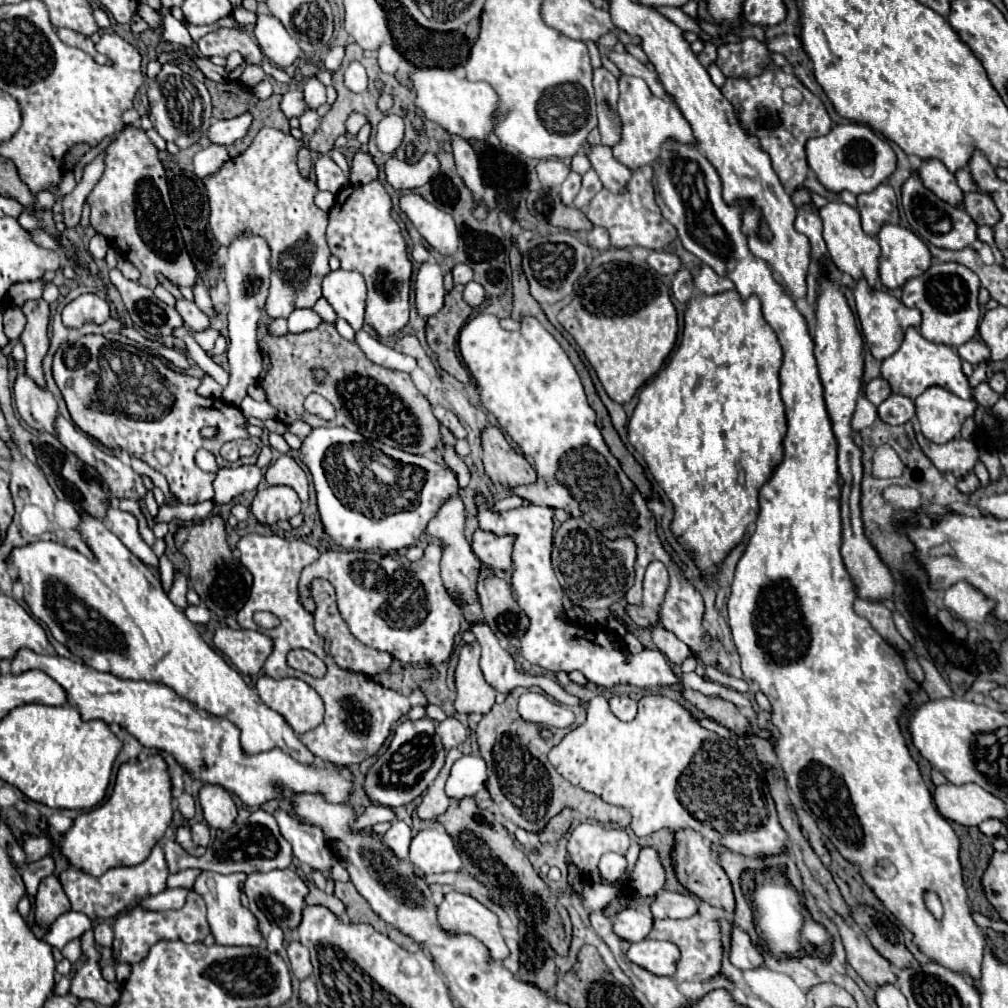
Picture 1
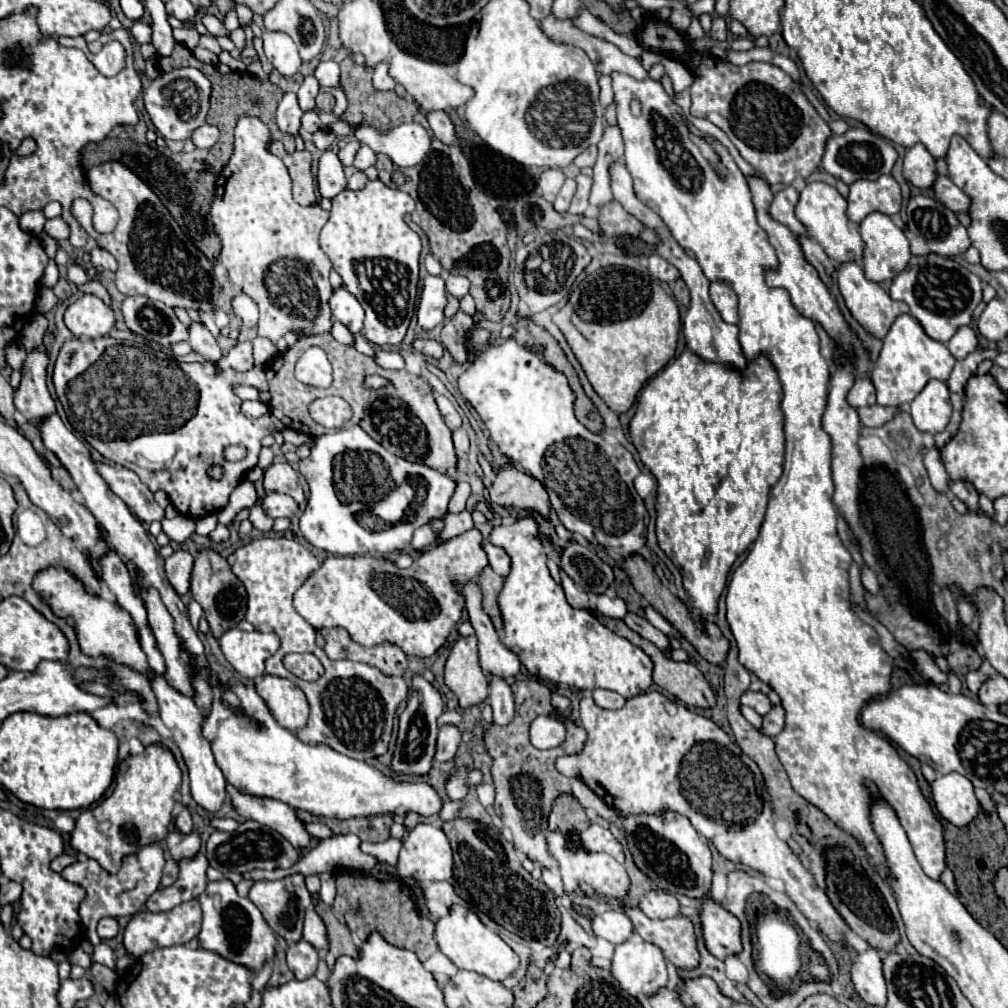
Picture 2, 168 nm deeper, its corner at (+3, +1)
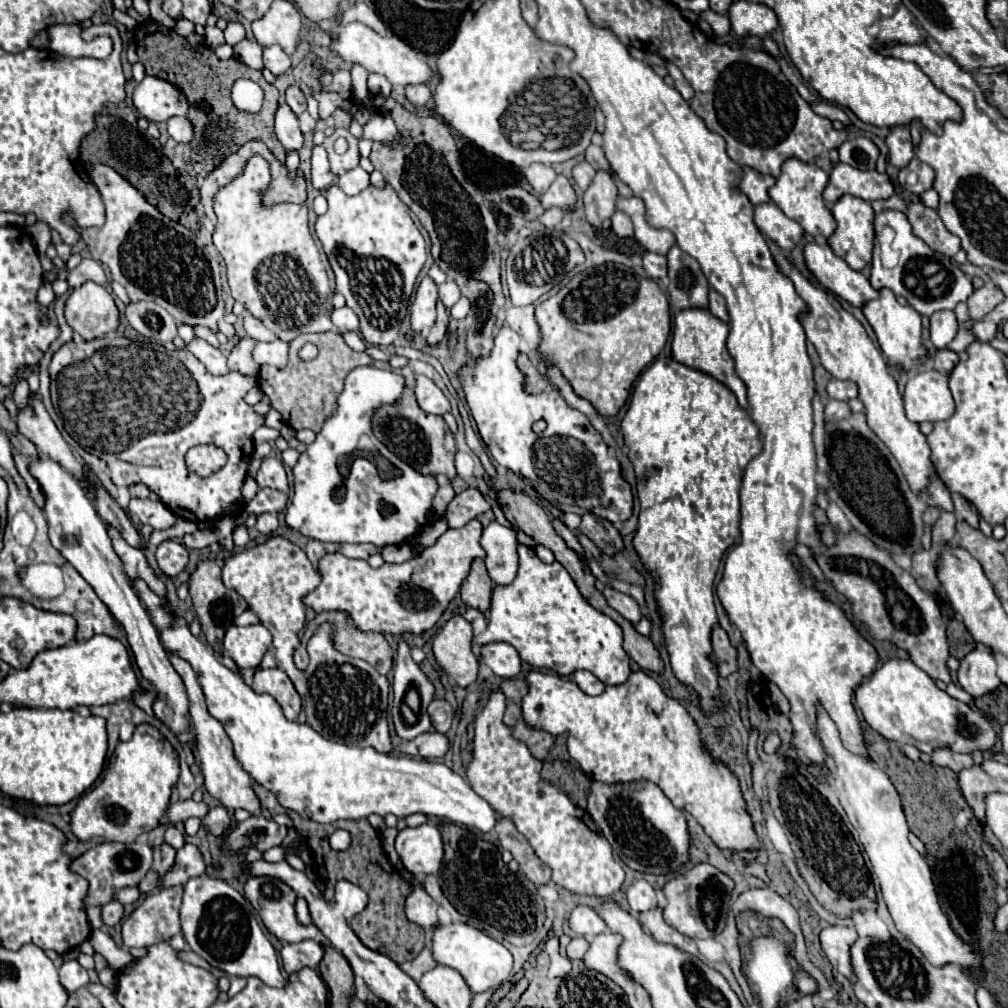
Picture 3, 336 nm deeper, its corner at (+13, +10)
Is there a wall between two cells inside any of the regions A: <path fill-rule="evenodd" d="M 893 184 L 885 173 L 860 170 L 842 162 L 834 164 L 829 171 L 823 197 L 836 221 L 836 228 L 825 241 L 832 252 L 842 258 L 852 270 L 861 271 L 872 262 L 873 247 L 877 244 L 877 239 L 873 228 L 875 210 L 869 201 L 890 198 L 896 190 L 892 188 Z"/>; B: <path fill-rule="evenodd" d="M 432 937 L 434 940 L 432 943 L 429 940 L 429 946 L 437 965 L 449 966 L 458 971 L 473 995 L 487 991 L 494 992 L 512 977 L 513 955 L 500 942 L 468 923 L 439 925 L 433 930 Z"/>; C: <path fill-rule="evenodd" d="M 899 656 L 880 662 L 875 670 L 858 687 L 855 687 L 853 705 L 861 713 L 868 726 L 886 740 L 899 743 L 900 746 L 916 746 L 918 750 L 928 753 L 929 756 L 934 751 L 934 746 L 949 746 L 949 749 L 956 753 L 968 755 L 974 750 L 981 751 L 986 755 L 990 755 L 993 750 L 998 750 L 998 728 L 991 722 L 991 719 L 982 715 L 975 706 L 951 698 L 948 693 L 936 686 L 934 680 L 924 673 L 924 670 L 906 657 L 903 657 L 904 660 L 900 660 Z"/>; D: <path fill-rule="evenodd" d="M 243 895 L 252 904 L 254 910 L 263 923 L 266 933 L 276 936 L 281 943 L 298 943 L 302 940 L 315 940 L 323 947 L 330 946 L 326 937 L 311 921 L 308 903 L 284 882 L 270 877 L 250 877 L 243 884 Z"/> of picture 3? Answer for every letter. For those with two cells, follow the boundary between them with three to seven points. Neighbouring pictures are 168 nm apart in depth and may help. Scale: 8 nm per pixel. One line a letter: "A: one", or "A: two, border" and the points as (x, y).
A: two, border (868, 201), (856, 195), (844, 193), (829, 205)
B: one
C: one
D: two, border (297, 897), (294, 904), (296, 917), (305, 924), (312, 922)

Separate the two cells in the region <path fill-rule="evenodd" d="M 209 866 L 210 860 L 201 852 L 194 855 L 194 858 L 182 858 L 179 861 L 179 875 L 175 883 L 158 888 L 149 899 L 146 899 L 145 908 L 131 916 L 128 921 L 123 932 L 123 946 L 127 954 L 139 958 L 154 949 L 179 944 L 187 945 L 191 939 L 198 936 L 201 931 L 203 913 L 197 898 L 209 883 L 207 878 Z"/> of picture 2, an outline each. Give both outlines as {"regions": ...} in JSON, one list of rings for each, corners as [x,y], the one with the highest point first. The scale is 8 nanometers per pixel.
{"regions":[[[[201,852],[194,855],[194,858],[182,858],[179,861],[179,875],[175,883],[158,888],[149,899],[146,899],[144,909],[151,913],[170,911],[181,903],[197,899],[209,883],[207,878],[209,866],[210,860]]],[[[190,899],[190,901],[181,903],[181,905],[170,909],[170,911],[151,913],[151,911],[143,909],[131,916],[130,921],[128,921],[123,932],[123,946],[127,954],[139,958],[150,951],[154,951],[154,949],[179,944],[187,945],[201,931],[202,919],[203,913],[197,899]]]]}

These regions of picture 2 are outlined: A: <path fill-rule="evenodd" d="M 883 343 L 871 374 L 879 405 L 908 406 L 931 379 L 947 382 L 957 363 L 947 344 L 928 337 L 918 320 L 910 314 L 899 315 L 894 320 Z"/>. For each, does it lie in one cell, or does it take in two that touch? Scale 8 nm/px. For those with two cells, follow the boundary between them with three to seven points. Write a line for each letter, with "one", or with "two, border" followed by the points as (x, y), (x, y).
A: one

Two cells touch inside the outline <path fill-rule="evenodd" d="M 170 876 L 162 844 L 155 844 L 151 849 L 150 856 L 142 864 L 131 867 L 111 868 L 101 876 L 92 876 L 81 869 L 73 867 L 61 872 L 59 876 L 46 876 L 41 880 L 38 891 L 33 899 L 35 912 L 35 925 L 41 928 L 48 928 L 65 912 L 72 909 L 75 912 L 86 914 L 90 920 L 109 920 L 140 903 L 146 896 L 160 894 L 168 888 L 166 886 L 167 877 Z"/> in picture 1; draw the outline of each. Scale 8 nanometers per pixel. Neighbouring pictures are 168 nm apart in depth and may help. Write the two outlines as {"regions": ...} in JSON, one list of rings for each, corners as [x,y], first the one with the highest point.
{"regions":[[[[157,843],[151,849],[150,856],[138,866],[111,868],[105,874],[96,877],[72,865],[69,869],[61,872],[58,877],[69,897],[71,908],[75,912],[86,914],[93,922],[113,921],[118,915],[122,915],[138,905],[140,900],[146,896],[160,894],[168,888],[166,880],[169,876],[162,844]]],[[[46,876],[41,880],[38,891],[33,899],[35,912],[35,925],[48,928],[65,912],[72,910],[69,897],[59,877]]]]}

